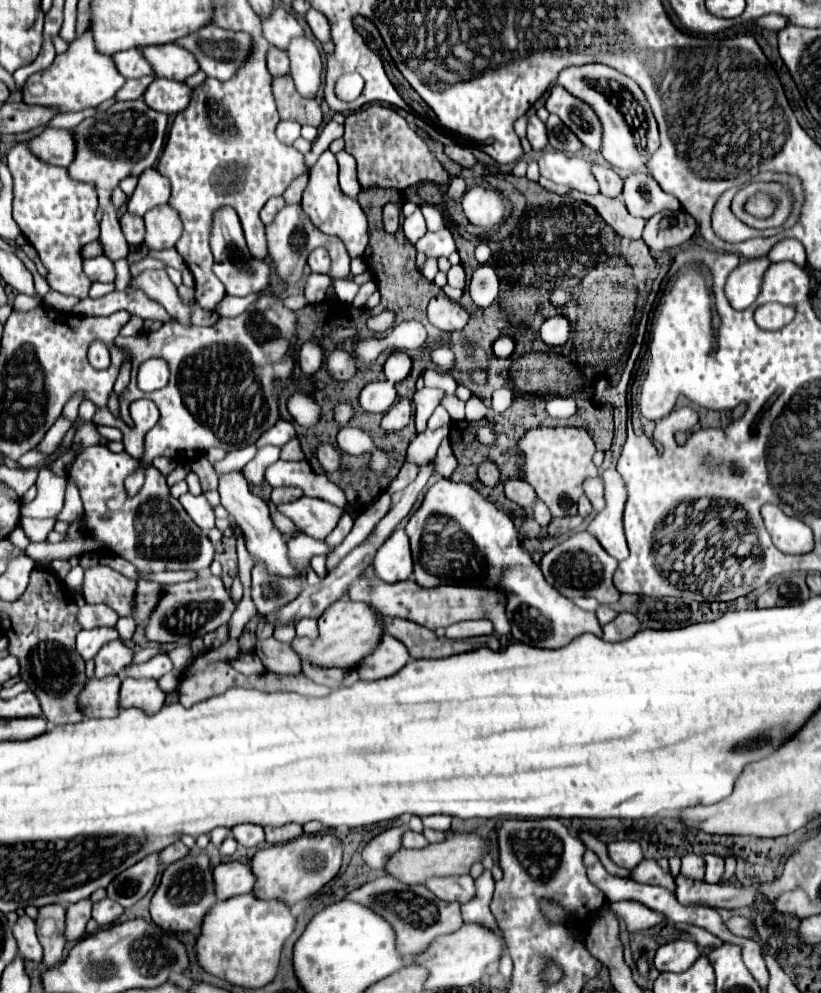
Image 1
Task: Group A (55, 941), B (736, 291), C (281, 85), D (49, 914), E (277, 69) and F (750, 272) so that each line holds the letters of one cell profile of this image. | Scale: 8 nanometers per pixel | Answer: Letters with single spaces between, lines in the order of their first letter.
A D
B F
C
E

